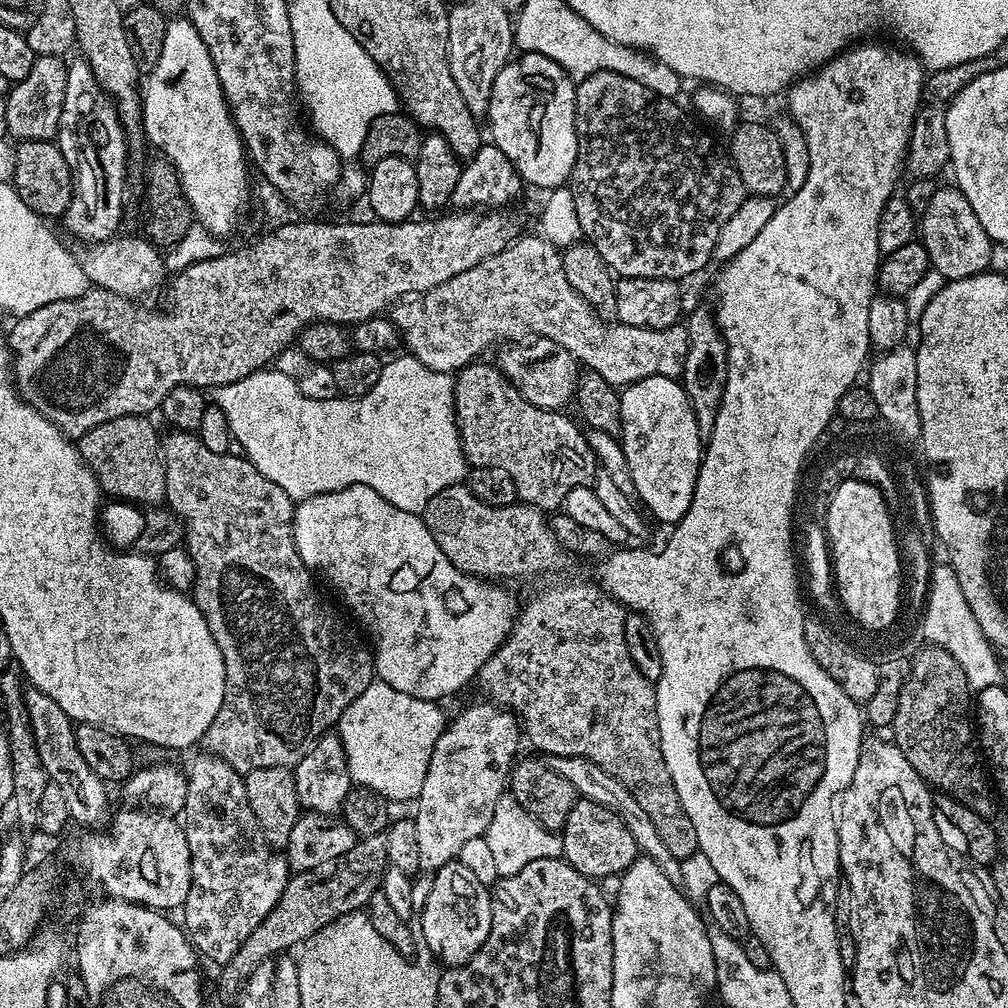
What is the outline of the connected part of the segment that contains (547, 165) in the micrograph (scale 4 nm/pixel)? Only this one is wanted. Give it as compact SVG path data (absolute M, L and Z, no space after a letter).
M526 52L517 55L504 65L504 69L494 78L494 90L490 94L490 104L486 113L488 128L492 131L491 143L497 144L510 158L525 185L551 190L569 183L574 162L578 154L576 137L576 84L568 77L568 71L558 62L542 54Z

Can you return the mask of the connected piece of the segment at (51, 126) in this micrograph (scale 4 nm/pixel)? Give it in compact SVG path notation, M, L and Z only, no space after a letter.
M37 56L30 74L15 81L6 97L6 126L13 141L57 139L68 64L59 56Z

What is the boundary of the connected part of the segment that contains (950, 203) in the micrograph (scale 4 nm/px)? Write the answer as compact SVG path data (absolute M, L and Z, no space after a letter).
M955 186L937 187L920 216L920 241L926 246L932 268L938 270L945 281L989 271L992 239L986 234L986 230L982 230L982 222L978 222L978 214L974 214L966 196Z

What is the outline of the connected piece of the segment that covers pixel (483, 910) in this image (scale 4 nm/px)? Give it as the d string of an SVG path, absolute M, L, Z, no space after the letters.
M453 862L435 869L432 880L432 889L428 892L428 897L424 900L424 909L419 909L418 920L420 916L419 935L422 937L422 944L429 948L438 959L441 965L455 966L457 964L465 964L467 960L478 951L486 942L486 938L490 934L490 926L492 925L492 894L489 885L478 882L478 878L474 878L471 870L466 870L466 866L462 866L459 862Z

